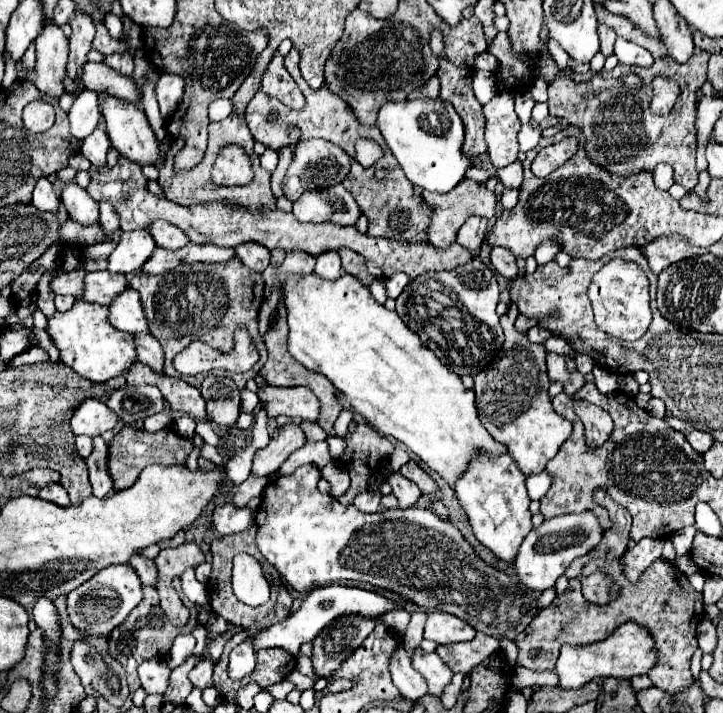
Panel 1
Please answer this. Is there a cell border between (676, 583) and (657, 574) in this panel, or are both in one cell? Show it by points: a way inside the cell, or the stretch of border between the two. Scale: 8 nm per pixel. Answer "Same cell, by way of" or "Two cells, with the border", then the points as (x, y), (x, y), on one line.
Same cell, by way of (667, 578)

